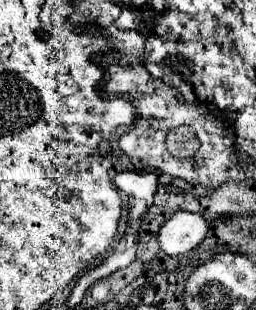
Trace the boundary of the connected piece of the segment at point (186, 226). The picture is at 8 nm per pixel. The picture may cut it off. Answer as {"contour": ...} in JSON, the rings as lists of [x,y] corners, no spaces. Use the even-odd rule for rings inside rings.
{"contour":[[[177,211],[159,229],[159,243],[167,255],[175,257],[195,249],[205,239],[207,231],[207,221],[199,213]]]}

